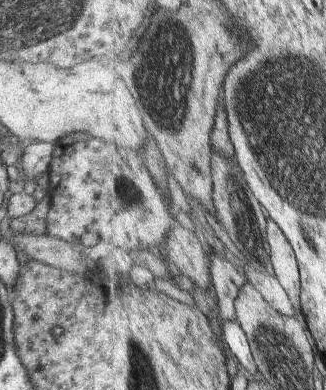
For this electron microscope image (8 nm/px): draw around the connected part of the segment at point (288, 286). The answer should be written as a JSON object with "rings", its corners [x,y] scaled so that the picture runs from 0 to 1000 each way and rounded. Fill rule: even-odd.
{"rings":[[[825,556],[819,564],[819,623],[828,667],[865,736],[877,741],[908,797],[923,797],[926,715],[914,664],[896,623],[865,585]]]}

